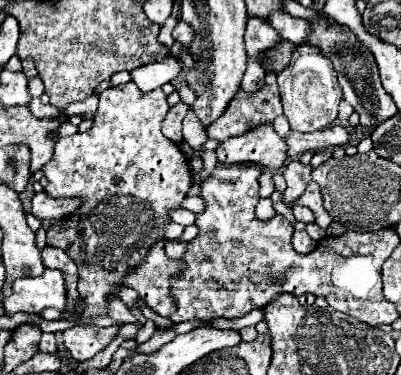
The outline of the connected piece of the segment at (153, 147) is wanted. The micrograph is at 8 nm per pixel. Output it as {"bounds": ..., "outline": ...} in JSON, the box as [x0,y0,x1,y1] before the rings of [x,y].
{"bounds":[42,83,192,319],"outline":[[[136,83],[110,87],[100,93],[100,105],[92,119],[92,127],[86,133],[74,133],[66,139],[58,139],[54,145],[52,159],[42,167],[48,187],[44,189],[50,197],[78,197],[82,205],[68,217],[56,219],[48,229],[48,245],[64,249],[70,259],[78,265],[78,293],[84,303],[82,313],[64,311],[64,319],[92,319],[108,315],[108,297],[124,289],[122,279],[140,265],[154,243],[166,241],[164,231],[170,223],[170,211],[178,209],[192,187],[192,171],[188,157],[180,151],[178,143],[166,139],[160,131],[160,123],[168,113],[166,95],[162,89],[142,93]]]}

